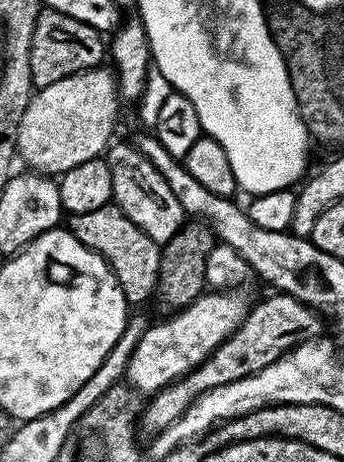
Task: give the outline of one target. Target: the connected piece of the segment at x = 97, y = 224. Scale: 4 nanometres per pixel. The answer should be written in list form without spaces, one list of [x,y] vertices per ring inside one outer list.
[[[111,202],[100,206],[100,210],[88,210],[88,214],[73,214],[68,220],[68,230],[84,246],[88,246],[112,270],[127,305],[142,304],[155,295],[160,274],[161,247],[128,214],[120,211],[117,204]]]

